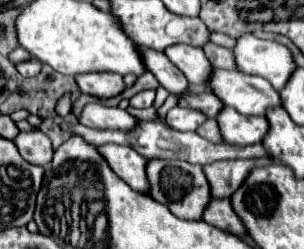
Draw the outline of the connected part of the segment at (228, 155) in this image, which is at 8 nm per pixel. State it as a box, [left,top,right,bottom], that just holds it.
[63,94,267,166]

